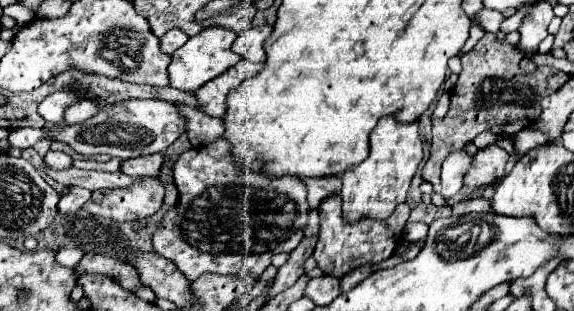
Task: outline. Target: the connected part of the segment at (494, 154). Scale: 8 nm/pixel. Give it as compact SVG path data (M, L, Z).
M488 146L484 150L478 150L478 154L472 162L472 168L468 170L468 176L464 178L462 190L456 196L448 198L448 206L462 202L466 198L466 194L472 192L474 188L492 186L498 180L502 180L506 176L506 172L504 172L506 160L508 160L508 152L502 150L500 146Z

